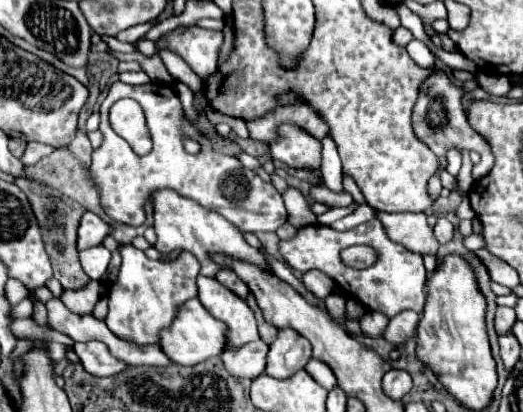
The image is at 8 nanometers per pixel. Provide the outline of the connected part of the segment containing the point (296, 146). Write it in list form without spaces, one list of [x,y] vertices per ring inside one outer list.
[[[282,124],[278,140],[270,144],[272,158],[284,162],[288,168],[318,168],[322,160],[320,148],[320,140],[290,124]]]

